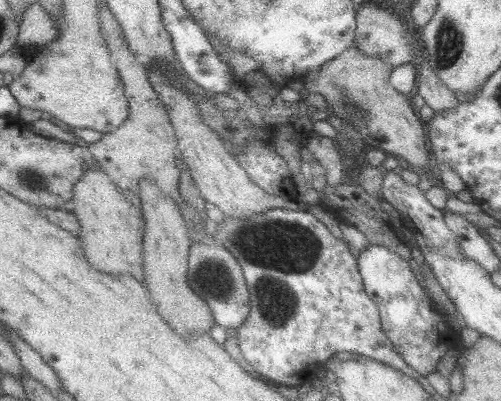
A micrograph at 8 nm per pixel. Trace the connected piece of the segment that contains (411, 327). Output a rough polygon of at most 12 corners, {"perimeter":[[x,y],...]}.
{"perimeter":[[370,244],[357,264],[384,334],[427,377],[458,329],[409,261]]}

